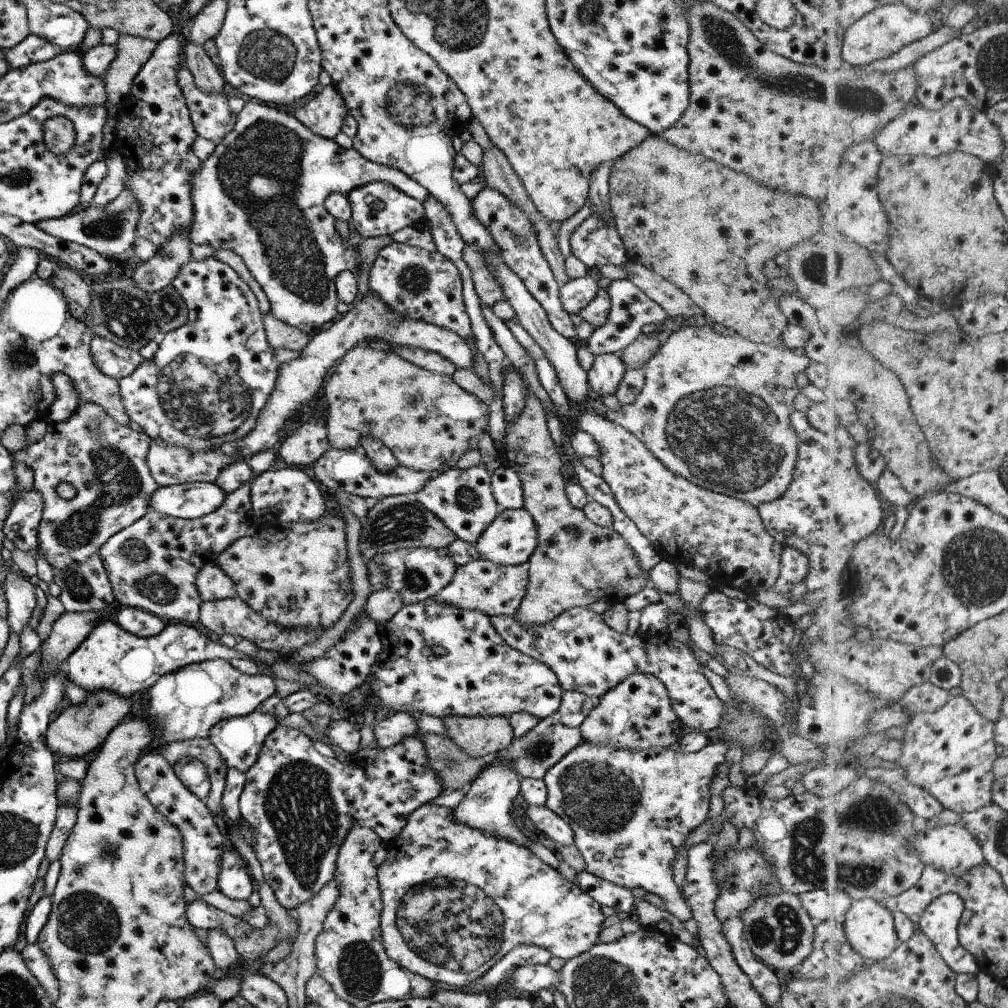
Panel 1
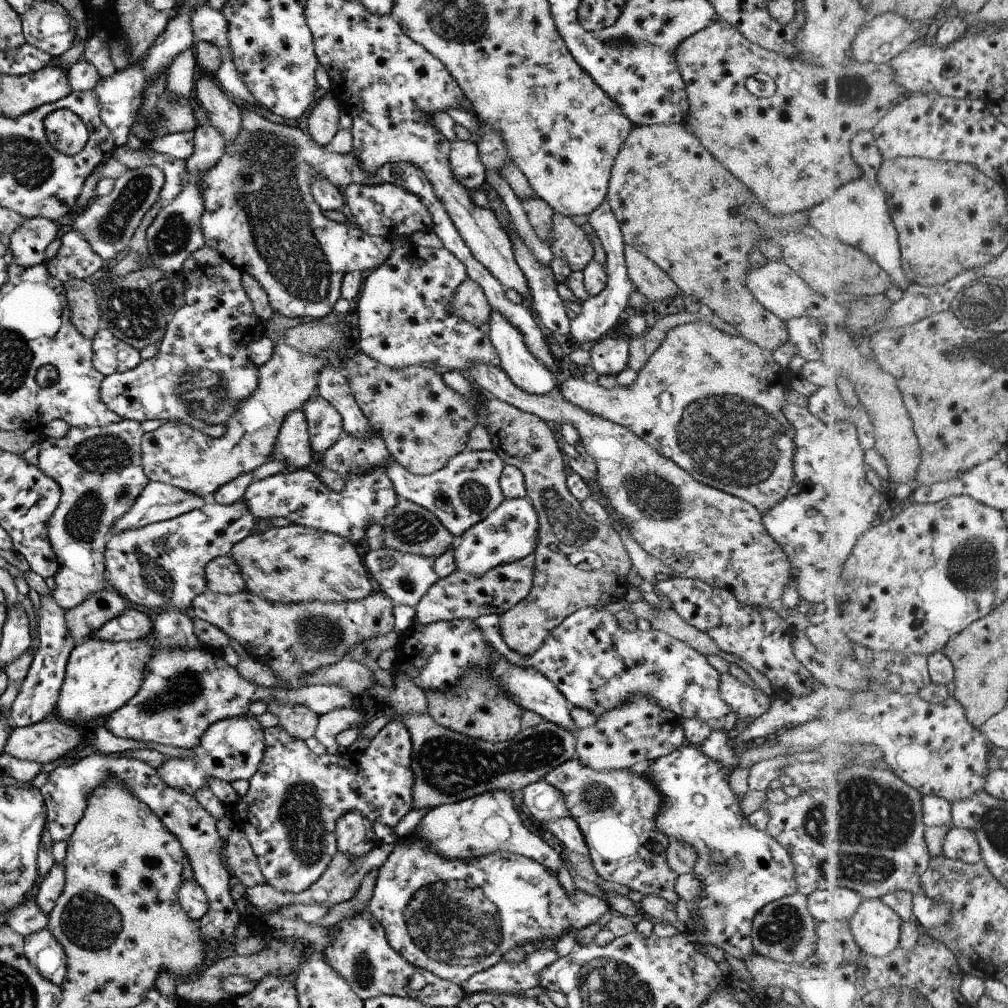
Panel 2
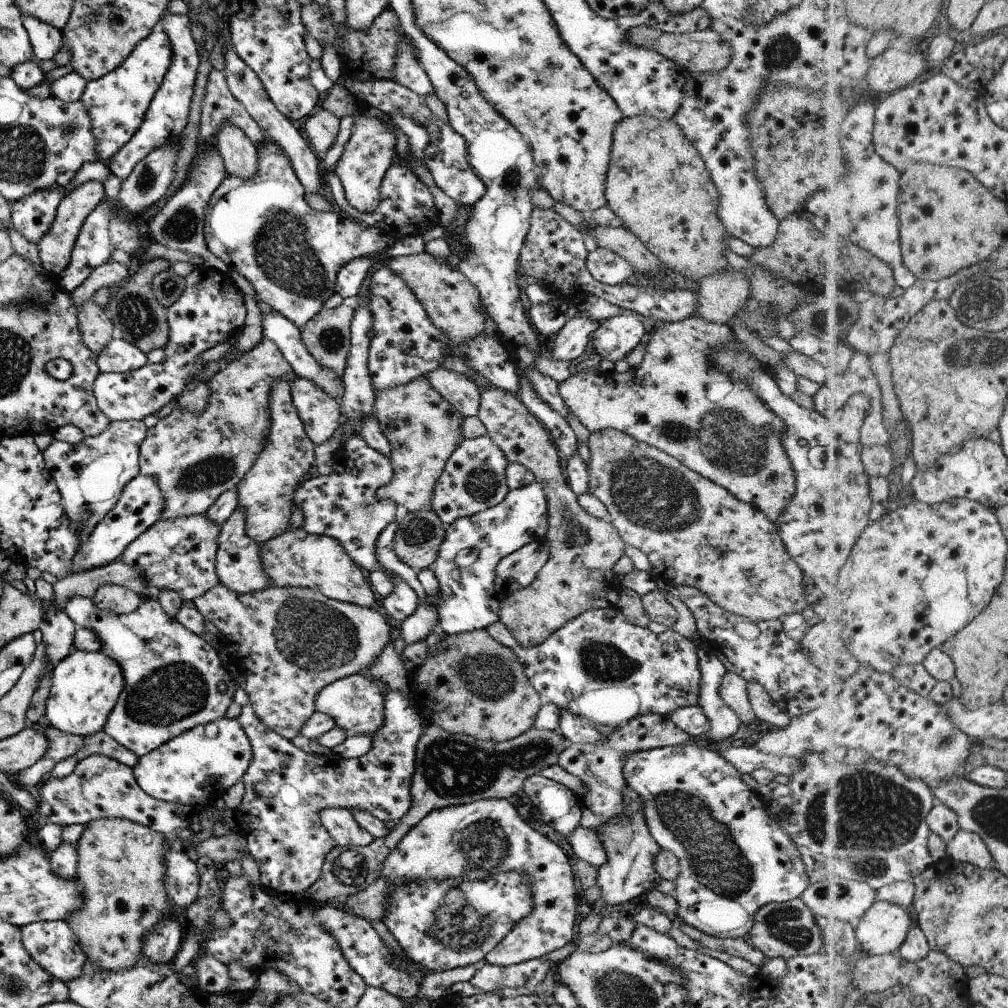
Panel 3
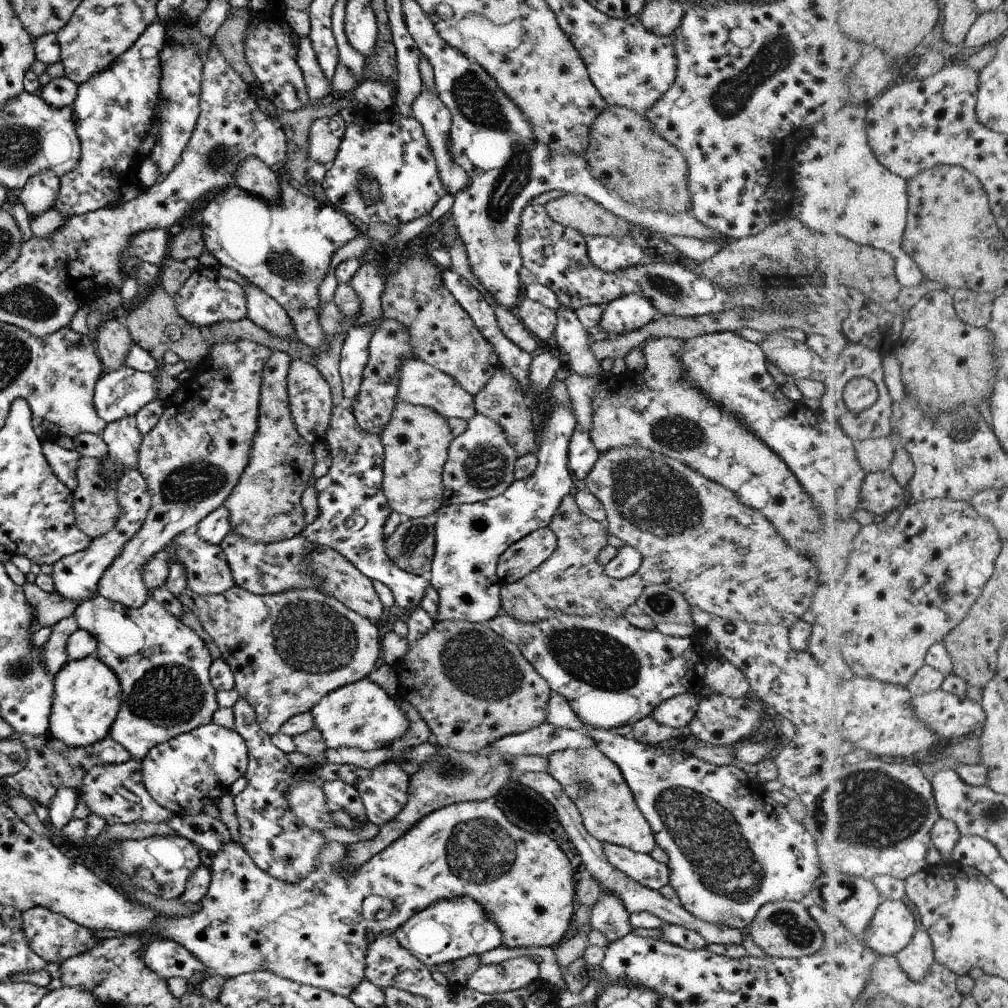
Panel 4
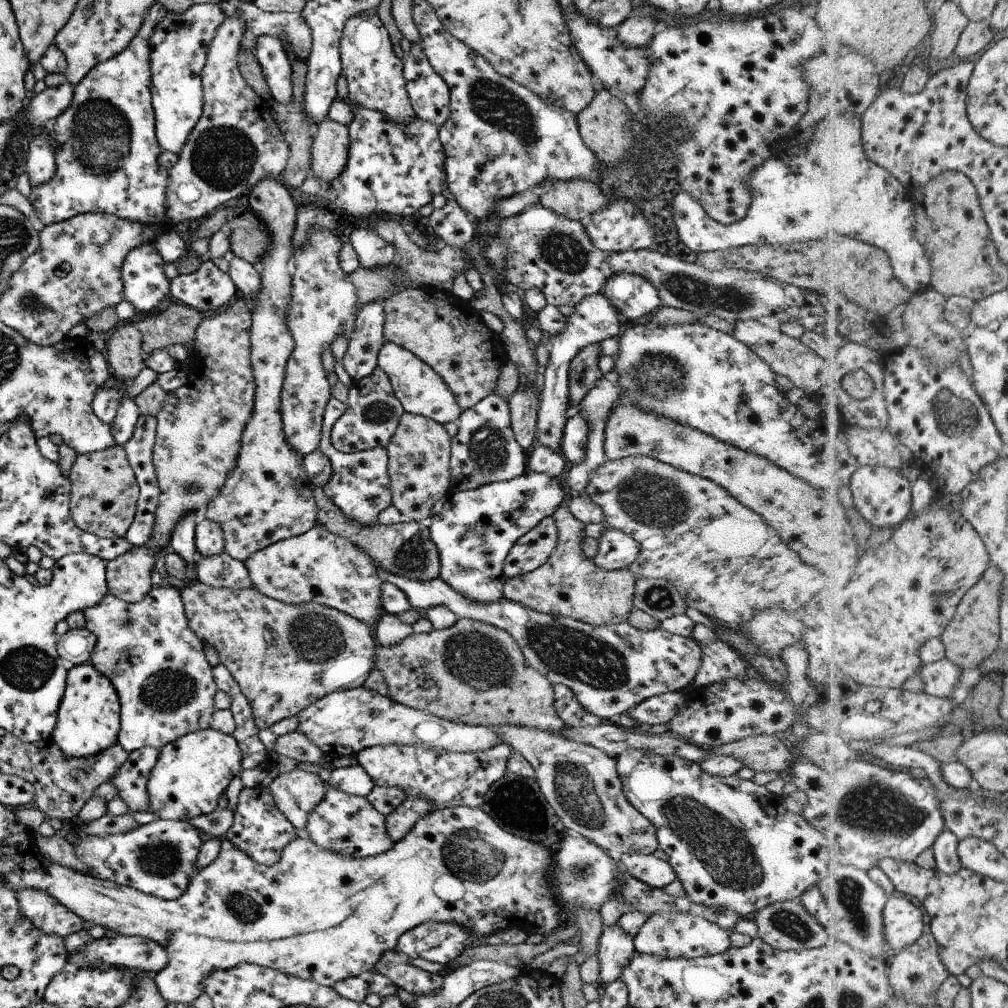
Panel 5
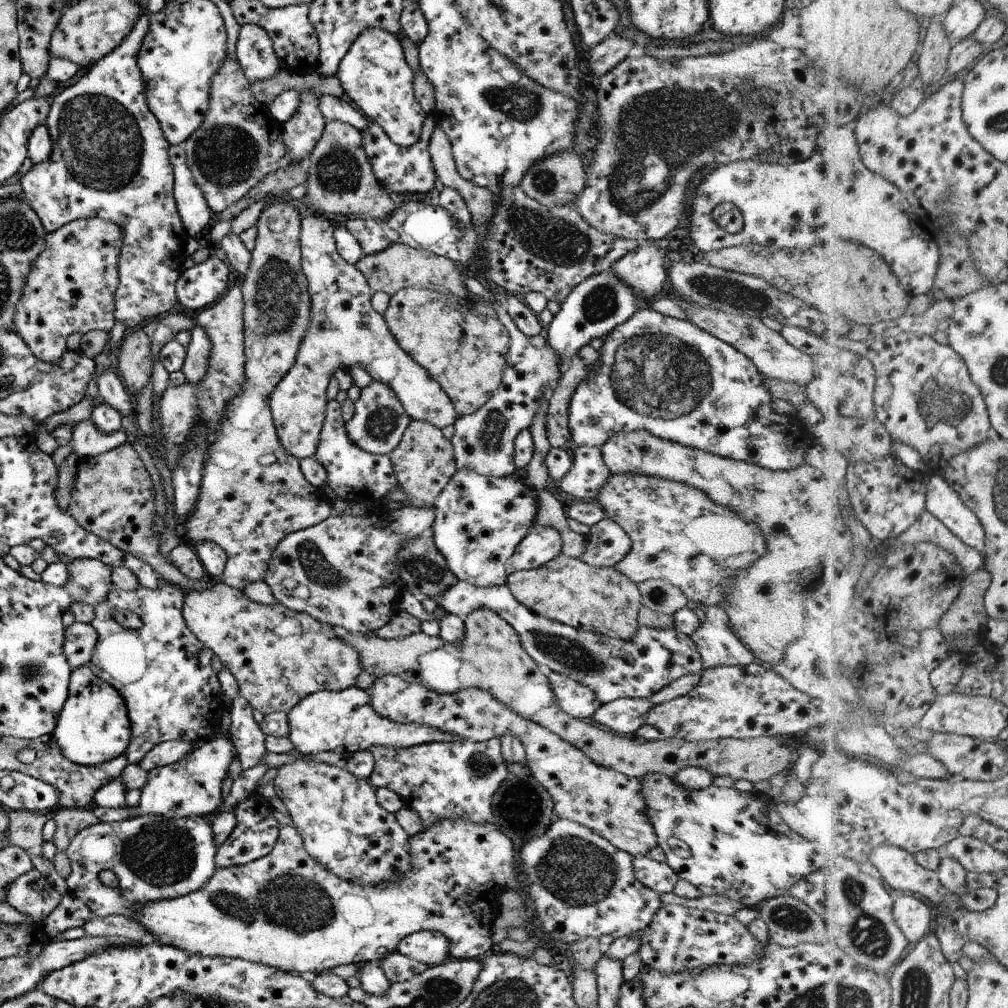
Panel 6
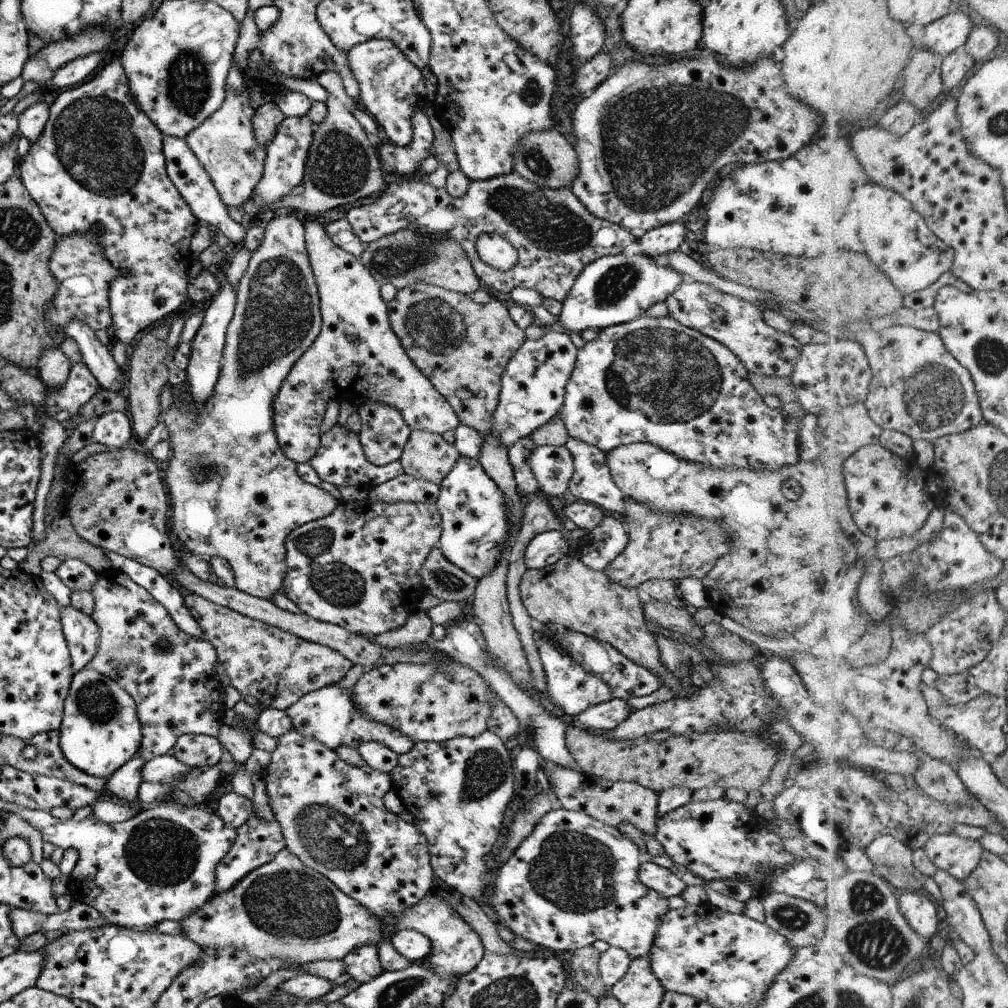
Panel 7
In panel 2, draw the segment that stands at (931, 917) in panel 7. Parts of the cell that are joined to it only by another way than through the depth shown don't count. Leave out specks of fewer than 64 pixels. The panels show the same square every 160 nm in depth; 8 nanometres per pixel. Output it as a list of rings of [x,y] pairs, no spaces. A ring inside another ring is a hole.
[[[865,899],[849,921],[854,939],[867,955],[887,957],[900,946],[903,918],[882,899]]]

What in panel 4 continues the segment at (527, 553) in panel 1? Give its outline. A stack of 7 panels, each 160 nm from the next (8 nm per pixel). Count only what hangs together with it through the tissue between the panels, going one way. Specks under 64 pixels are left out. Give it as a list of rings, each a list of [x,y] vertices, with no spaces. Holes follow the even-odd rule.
[[[549,398],[546,408],[538,418],[537,464],[531,476],[514,480],[499,496],[476,503],[447,504],[432,514],[434,553],[427,581],[438,596],[434,621],[491,620],[501,610],[496,577],[499,555],[530,532],[547,527],[563,496],[576,484],[566,461],[567,445],[576,428],[571,406],[568,409]]]

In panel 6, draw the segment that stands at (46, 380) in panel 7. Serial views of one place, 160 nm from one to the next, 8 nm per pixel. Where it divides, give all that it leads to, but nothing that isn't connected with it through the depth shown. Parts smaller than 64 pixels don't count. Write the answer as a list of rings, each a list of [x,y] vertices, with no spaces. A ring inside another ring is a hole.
[[[101,218],[76,219],[46,234],[45,249],[31,264],[13,318],[13,330],[35,359],[57,364],[70,334],[112,330],[121,234],[115,224]]]

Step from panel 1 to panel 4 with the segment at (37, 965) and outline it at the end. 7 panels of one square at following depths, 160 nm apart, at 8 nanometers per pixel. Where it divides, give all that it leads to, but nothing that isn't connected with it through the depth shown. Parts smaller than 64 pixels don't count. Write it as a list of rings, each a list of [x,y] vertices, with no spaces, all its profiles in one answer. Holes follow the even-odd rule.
[[[33,907],[22,912],[22,931],[27,946],[39,958],[47,963],[57,963],[59,966],[62,961],[84,953],[87,949],[93,948],[98,940],[103,940],[95,937],[88,928],[41,907]]]

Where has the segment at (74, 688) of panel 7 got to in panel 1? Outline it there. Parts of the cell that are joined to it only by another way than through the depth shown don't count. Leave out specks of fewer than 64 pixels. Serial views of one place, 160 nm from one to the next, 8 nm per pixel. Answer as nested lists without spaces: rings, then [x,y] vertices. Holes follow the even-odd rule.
[[[110,615],[95,624],[85,640],[64,660],[63,671],[66,680],[87,693],[103,689],[129,698],[139,690],[148,690],[164,674],[175,672],[184,666],[195,665],[207,659],[228,661],[243,657],[245,656],[235,649],[209,640],[194,625],[166,623],[159,634],[141,638],[124,631],[116,623],[113,615]]]

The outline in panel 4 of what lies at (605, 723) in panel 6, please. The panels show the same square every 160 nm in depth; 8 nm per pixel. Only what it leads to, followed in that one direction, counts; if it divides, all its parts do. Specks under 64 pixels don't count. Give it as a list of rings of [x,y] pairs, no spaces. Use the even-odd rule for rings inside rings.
[[[683,693],[660,702],[650,714],[657,723],[671,727],[684,727],[695,716],[700,695]]]

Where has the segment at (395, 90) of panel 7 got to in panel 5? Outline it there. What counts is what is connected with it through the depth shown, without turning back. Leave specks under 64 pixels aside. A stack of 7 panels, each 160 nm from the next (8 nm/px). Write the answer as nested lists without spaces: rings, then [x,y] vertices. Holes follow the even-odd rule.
[[[376,14],[350,16],[343,25],[341,36],[339,37],[338,53],[340,56],[341,75],[345,77],[347,96],[346,101],[353,107],[366,108],[382,112],[392,121],[398,123],[408,123],[414,119],[414,112],[405,90],[405,79],[402,75],[403,59],[397,58],[391,50],[391,42],[387,36],[387,31],[378,19]]]

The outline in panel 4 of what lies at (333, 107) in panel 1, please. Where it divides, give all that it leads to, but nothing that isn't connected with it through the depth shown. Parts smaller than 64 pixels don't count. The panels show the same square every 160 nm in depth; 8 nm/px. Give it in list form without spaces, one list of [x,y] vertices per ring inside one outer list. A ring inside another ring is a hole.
[[[339,114],[315,119],[307,133],[306,149],[309,160],[319,164],[332,162],[345,129]]]

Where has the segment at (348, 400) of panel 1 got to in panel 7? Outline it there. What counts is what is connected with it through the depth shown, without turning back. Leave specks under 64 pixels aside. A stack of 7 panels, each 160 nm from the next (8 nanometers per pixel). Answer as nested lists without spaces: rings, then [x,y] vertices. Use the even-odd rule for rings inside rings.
[[[413,429],[397,461],[403,474],[440,485],[459,457],[454,444],[447,443],[441,435]]]

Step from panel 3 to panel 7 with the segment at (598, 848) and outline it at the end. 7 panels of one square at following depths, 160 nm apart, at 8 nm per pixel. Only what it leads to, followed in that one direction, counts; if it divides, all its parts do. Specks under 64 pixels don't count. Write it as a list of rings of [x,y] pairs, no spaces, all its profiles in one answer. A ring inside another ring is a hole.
[[[648,861],[639,863],[638,879],[647,888],[659,891],[666,899],[680,896],[686,887],[679,874]]]

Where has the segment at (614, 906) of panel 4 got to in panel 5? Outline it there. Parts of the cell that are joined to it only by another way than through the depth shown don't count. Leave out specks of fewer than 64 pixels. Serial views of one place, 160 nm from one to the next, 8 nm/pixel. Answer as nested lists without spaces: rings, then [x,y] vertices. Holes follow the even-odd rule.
[[[603,925],[597,943],[596,957],[599,959],[598,986],[617,980],[621,969],[634,951],[632,936],[615,925]]]

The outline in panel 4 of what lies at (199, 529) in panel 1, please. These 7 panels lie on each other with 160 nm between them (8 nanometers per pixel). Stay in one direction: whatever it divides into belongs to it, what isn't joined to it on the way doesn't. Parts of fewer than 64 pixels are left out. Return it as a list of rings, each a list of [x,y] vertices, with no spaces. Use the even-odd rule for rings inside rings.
[[[181,531],[162,550],[165,552],[167,564],[176,561],[183,567],[186,576],[186,591],[191,595],[214,595],[235,586],[219,545],[206,543],[197,533],[185,534]]]

